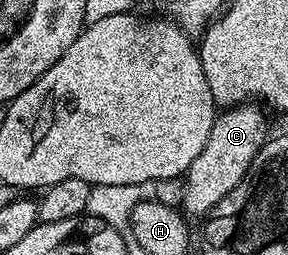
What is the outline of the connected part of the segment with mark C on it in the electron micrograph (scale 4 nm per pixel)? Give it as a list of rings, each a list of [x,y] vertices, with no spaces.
[[[248,102],[237,104],[234,108],[220,111],[213,122],[213,130],[197,158],[189,165],[182,177],[185,198],[181,205],[182,211],[188,217],[206,217],[245,178],[253,158],[261,151],[269,139],[267,133],[267,116],[258,103]]]

